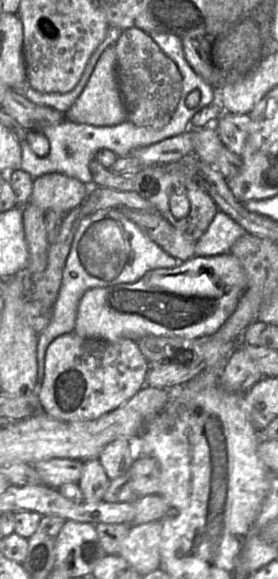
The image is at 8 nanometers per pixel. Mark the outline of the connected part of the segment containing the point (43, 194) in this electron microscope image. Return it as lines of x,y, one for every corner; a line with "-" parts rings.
48,173
34,178
33,190
29,202
44,211
52,209
67,214
84,202
90,189
91,186
82,183
76,178
69,177
62,173

